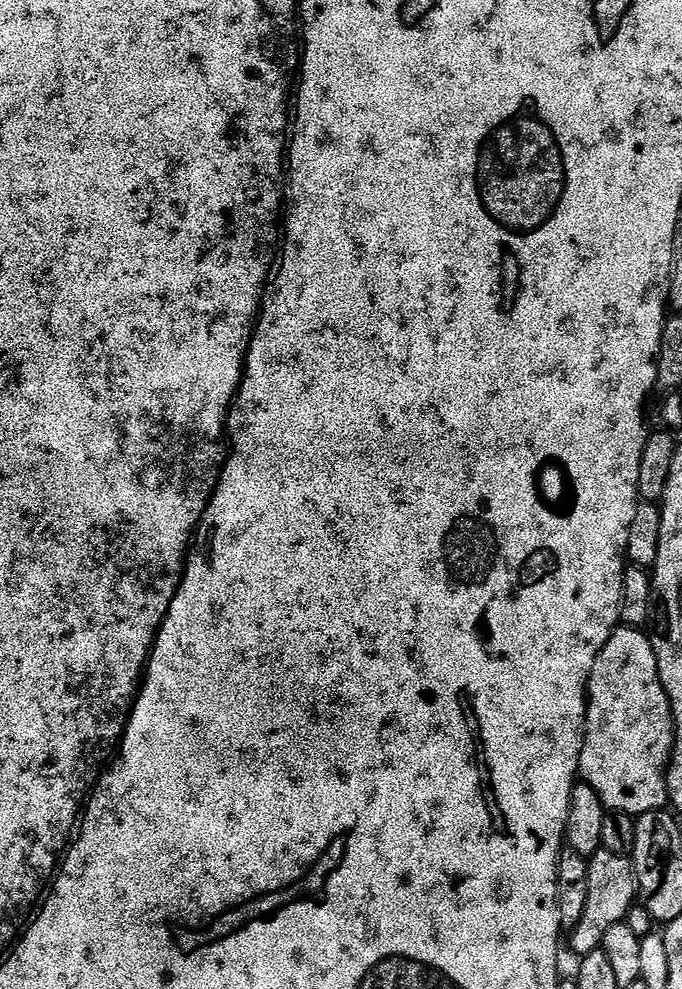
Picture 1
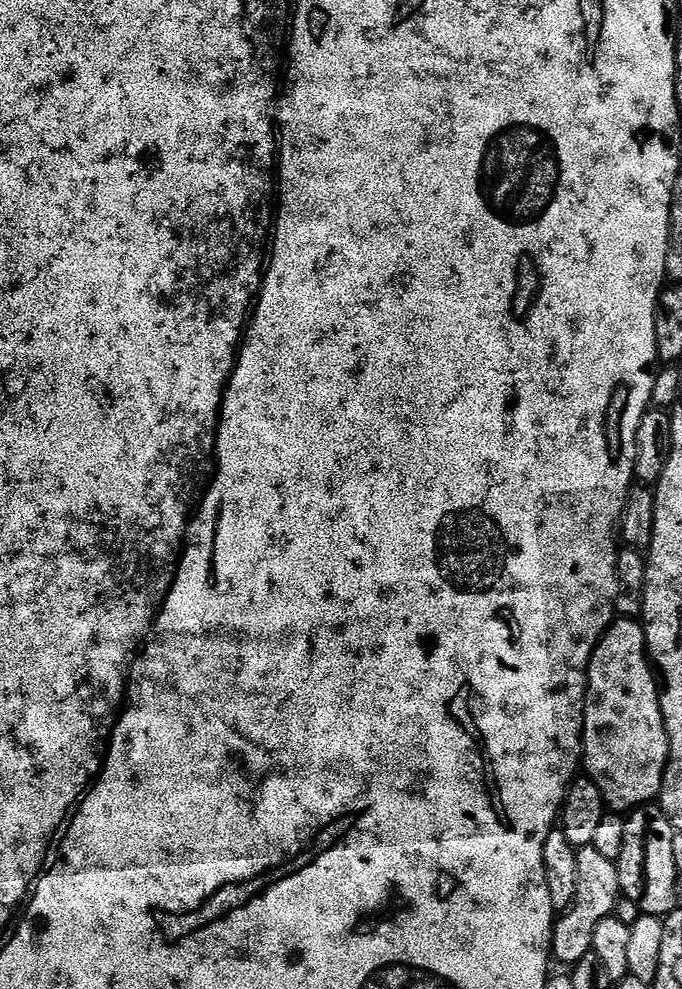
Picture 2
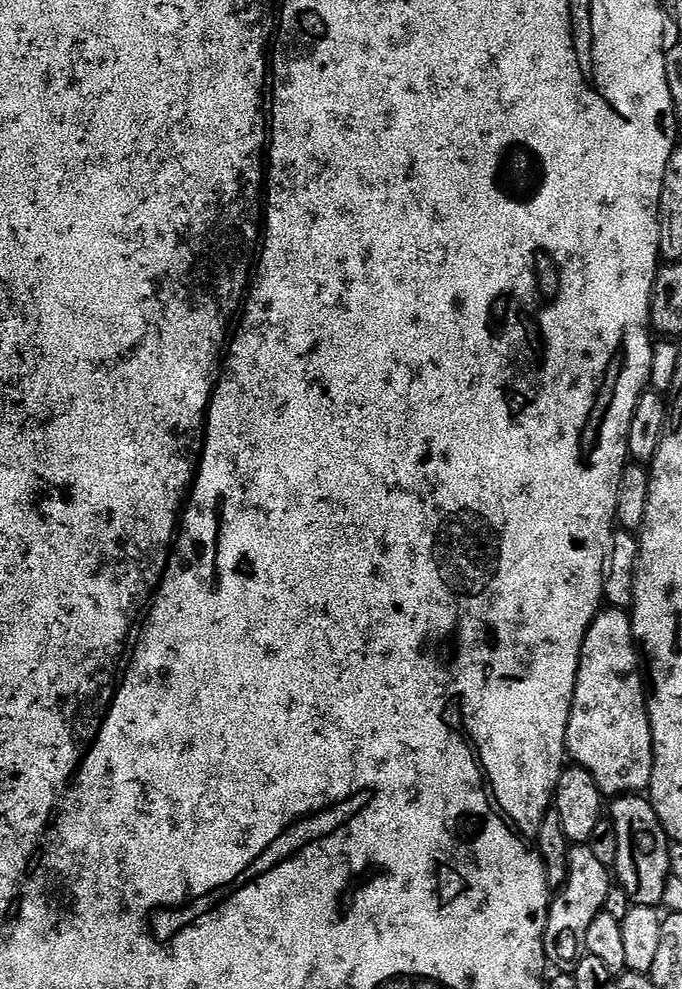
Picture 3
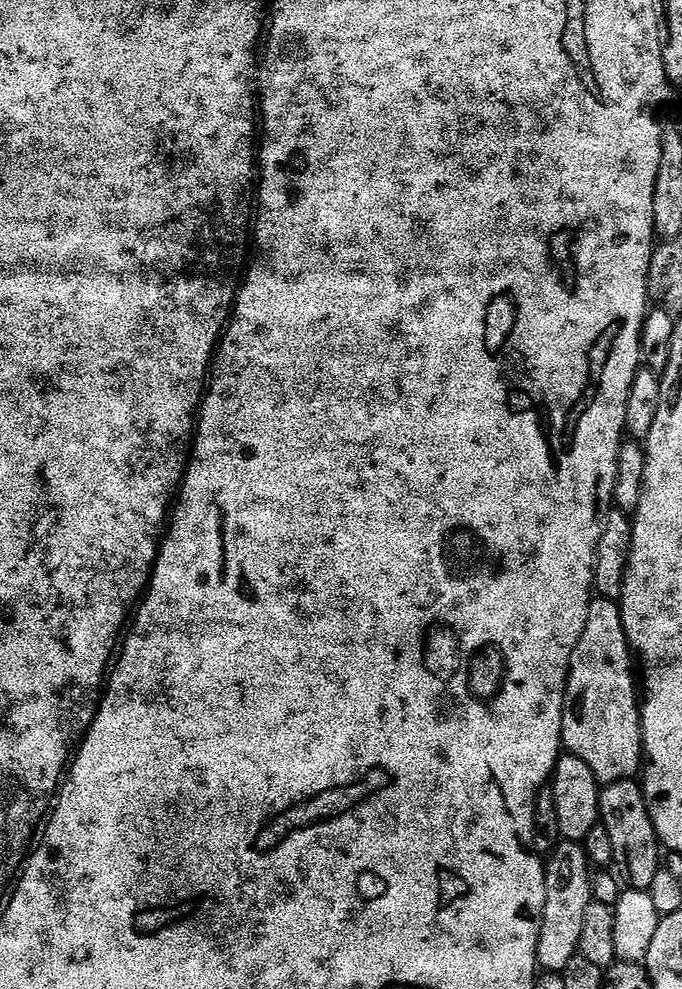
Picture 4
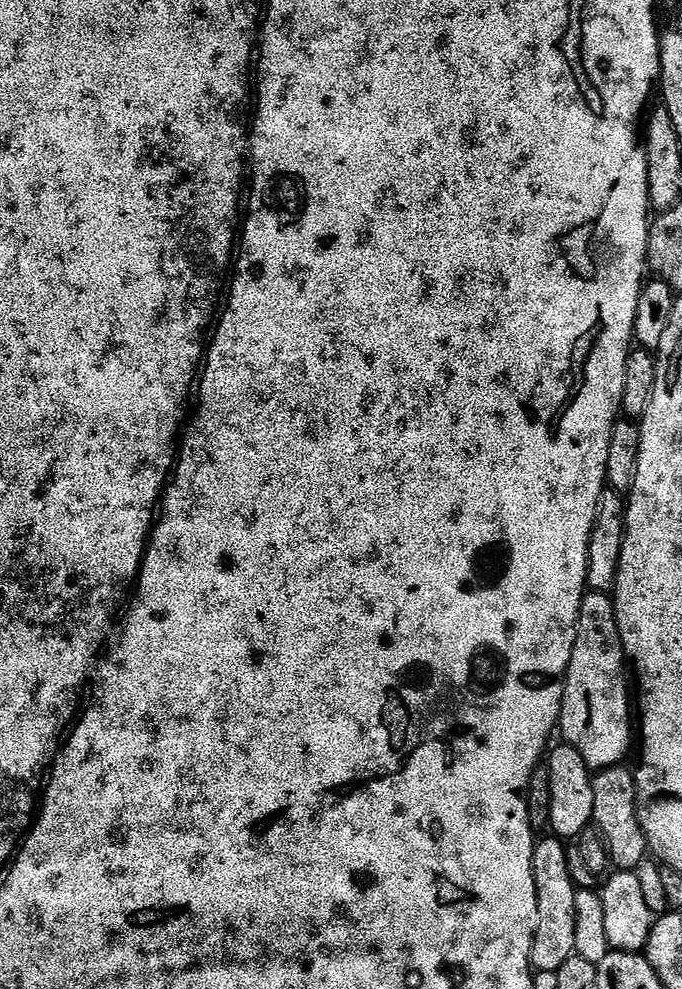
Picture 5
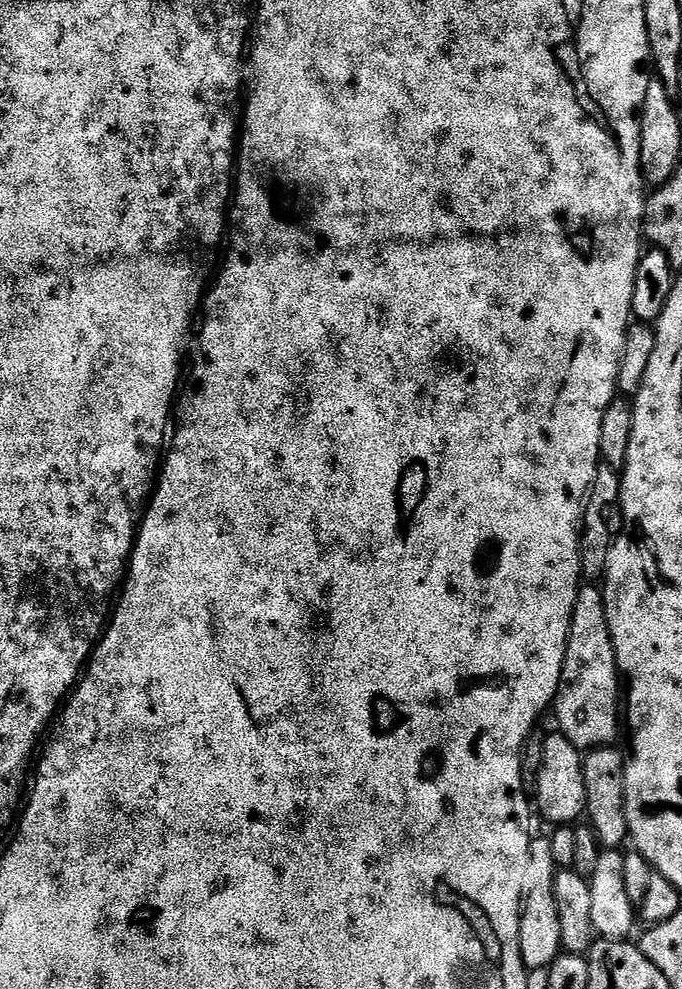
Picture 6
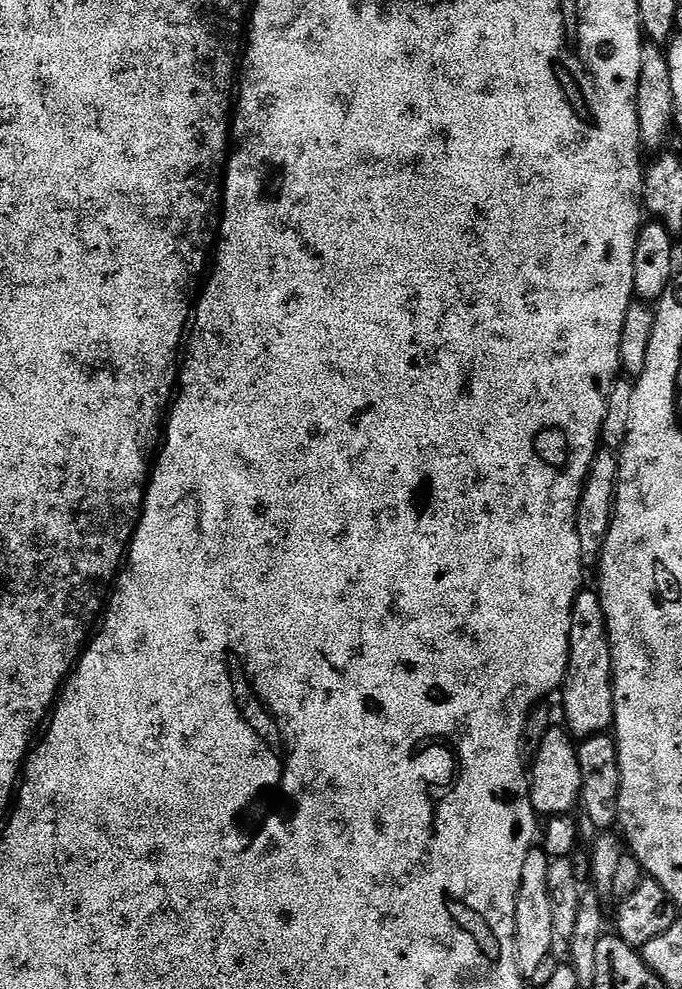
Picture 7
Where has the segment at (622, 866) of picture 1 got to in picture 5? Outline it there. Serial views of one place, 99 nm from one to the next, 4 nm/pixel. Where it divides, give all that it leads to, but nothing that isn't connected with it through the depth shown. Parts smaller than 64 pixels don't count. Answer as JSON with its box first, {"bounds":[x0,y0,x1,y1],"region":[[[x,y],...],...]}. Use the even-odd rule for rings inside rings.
{"bounds":[532,834,577,973],"region":[[[548,834],[545,840],[536,840],[536,849],[532,865],[534,866],[534,882],[538,894],[538,926],[532,943],[532,966],[537,973],[555,972],[569,960],[576,951],[574,946],[574,920],[576,918],[577,887],[570,874],[570,852],[567,852],[565,841],[555,834]]]}

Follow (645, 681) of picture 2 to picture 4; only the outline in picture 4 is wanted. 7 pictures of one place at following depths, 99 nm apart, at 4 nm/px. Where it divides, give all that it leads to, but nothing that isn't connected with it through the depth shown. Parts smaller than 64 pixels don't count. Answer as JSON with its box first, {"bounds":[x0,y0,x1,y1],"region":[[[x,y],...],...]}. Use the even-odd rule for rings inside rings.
{"bounds":[562,599,642,785],"region":[[[593,599],[588,606],[582,638],[578,638],[570,662],[568,685],[564,691],[562,738],[563,747],[571,755],[582,758],[582,762],[594,770],[594,778],[601,785],[631,780],[642,768],[641,701],[632,668],[634,672],[634,653],[628,647],[619,603]]]}

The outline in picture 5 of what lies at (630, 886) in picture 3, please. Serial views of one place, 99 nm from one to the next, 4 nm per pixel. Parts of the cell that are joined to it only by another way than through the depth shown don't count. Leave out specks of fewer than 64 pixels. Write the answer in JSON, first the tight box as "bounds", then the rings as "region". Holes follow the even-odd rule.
{"bounds":[592,766,650,870],"region":[[[628,766],[599,769],[593,775],[592,785],[594,786],[592,819],[608,847],[609,861],[620,870],[639,868],[649,855],[650,849],[642,834],[642,826],[636,813],[636,778],[633,769]]]}

